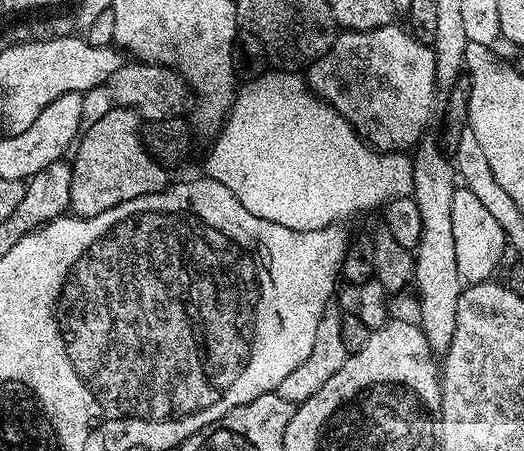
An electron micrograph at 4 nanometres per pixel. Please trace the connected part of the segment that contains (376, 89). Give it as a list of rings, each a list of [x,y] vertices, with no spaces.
[[[391,25],[380,29],[372,29],[371,31],[343,30],[335,38],[334,43],[328,49],[328,53],[324,53],[324,57],[320,57],[309,67],[308,86],[318,98],[335,107],[371,147],[383,153],[402,153],[413,148],[427,134],[426,126],[429,125],[430,118],[434,115],[434,90],[439,90],[440,84],[436,77],[436,61],[434,60],[433,50],[427,44],[419,43],[409,30],[404,29],[404,31],[401,31],[398,25]]]

